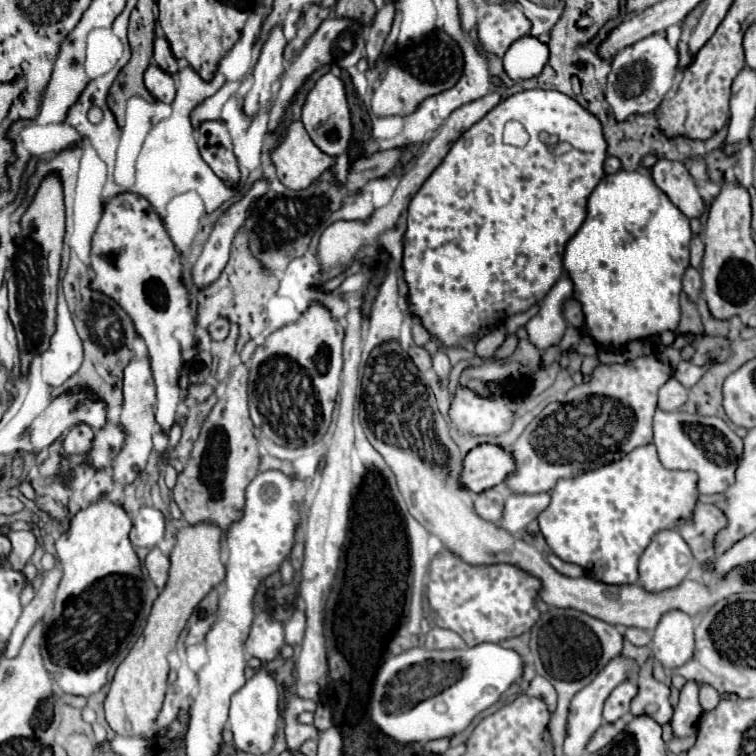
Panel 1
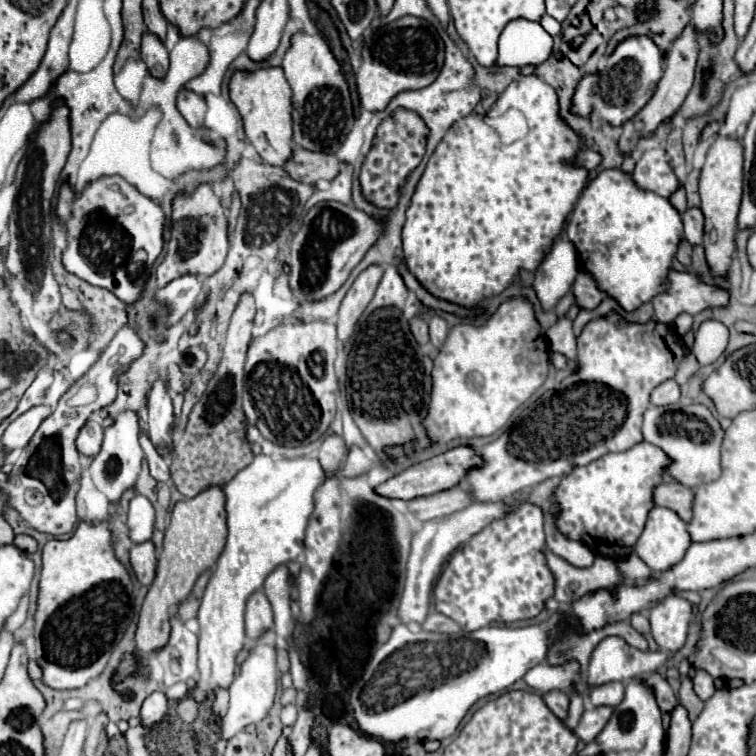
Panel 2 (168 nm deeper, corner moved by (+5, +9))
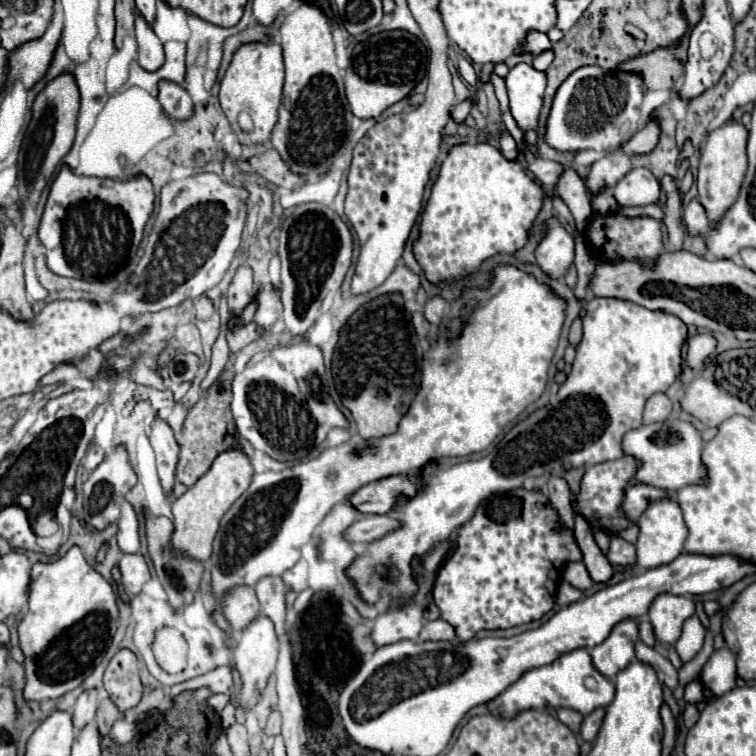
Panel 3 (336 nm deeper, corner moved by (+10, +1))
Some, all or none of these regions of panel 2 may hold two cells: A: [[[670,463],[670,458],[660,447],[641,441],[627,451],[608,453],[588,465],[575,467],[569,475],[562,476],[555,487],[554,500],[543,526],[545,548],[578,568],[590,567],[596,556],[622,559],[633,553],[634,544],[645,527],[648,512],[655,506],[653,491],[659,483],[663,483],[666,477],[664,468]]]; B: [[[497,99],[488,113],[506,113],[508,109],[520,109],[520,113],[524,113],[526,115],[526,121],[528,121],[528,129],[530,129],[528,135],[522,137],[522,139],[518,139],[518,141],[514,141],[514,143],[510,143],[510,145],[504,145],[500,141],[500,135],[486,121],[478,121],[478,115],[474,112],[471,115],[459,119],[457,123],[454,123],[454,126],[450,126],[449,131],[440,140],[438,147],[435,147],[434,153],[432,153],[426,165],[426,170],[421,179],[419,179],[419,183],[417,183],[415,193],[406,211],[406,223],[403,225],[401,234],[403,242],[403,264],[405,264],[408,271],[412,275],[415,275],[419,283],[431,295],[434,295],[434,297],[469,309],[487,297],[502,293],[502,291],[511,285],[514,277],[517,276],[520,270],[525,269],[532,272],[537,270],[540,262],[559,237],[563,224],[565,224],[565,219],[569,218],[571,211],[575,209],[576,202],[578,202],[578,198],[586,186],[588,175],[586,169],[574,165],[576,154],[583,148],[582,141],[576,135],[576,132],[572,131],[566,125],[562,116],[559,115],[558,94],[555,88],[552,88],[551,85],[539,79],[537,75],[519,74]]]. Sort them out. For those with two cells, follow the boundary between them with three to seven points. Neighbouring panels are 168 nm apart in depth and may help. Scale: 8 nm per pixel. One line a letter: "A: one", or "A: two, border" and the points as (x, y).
A: two, border (553, 502), (558, 503), (557, 528), (567, 537), (581, 540), (597, 555)
B: one

